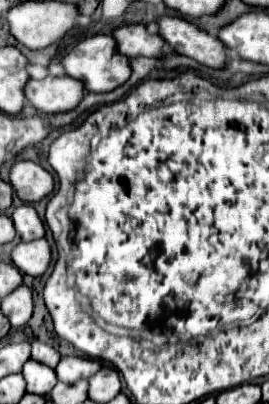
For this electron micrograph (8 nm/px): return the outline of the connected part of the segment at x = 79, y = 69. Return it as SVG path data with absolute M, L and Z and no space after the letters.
M96 34L96 36L84 38L82 42L78 42L74 50L70 50L70 54L64 58L62 64L66 68L66 74L82 80L88 92L112 92L114 88L122 86L132 74L130 58L118 52L116 40L112 34Z

